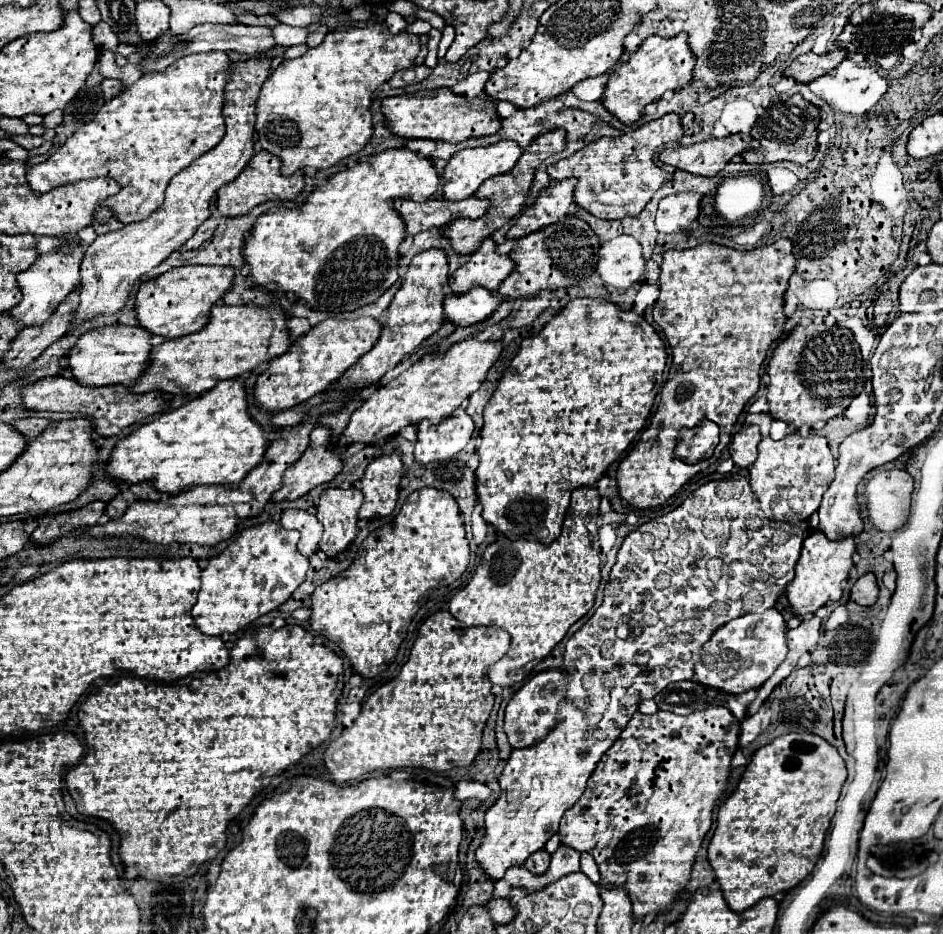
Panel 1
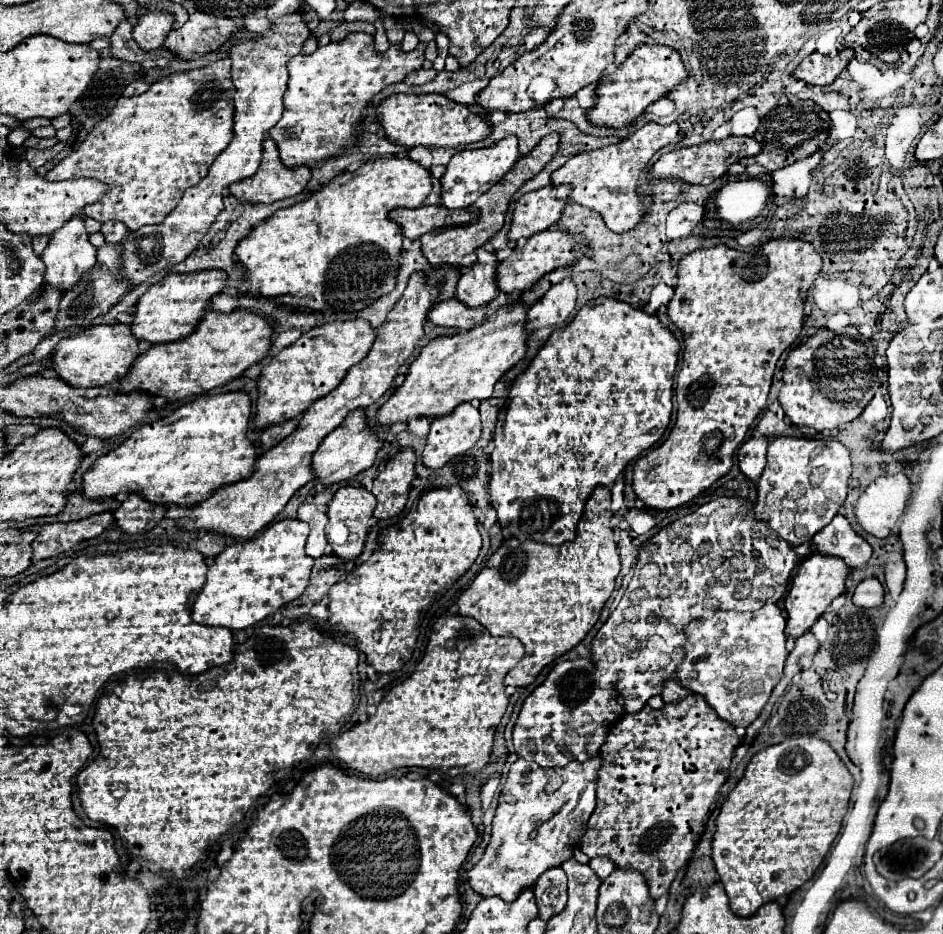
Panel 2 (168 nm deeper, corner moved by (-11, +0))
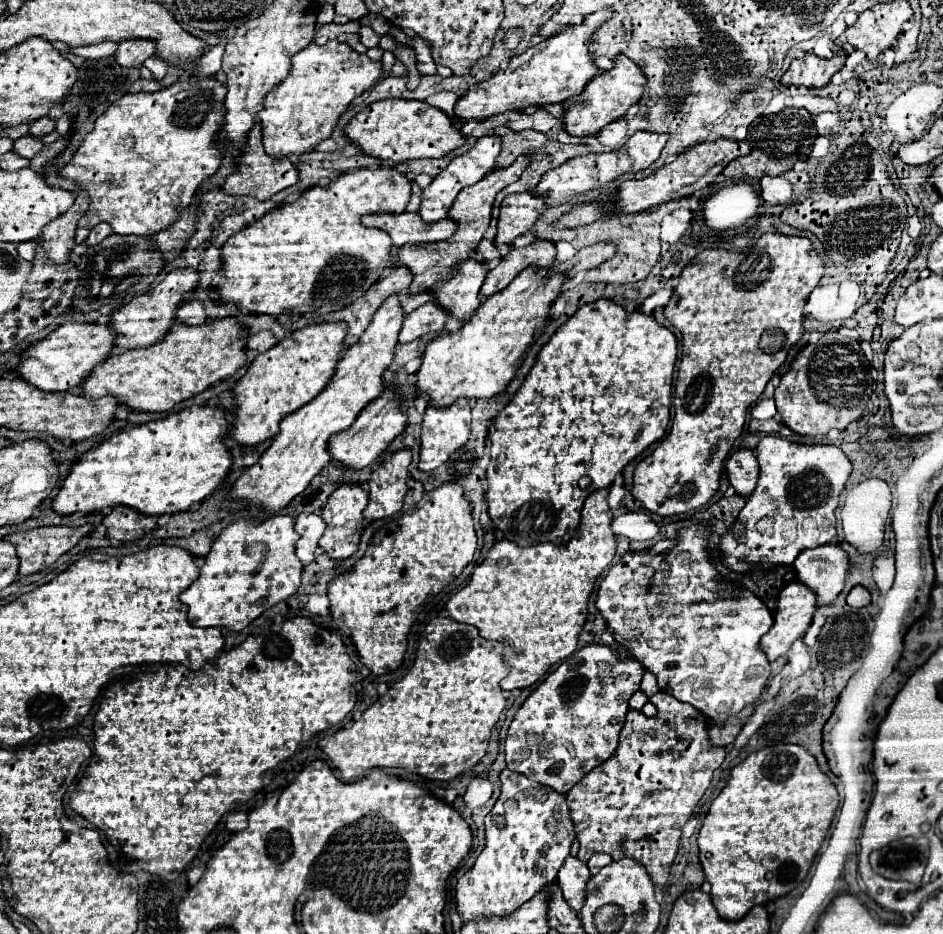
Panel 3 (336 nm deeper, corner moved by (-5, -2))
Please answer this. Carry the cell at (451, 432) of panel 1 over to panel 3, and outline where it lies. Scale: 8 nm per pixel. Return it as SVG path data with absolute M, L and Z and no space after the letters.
M466 398L456 400L450 408L428 406L420 434L420 470L434 470L448 456L466 444L470 436L470 404Z

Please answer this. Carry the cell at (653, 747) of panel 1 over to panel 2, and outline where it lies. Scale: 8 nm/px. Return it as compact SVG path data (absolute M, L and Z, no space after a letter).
M700 696L684 698L684 702L678 704L666 704L660 710L652 710L646 704L638 714L624 714L620 722L612 726L600 750L602 768L598 774L598 800L588 820L588 830L582 836L580 850L588 858L610 858L616 868L638 870L650 888L650 896L658 900L668 892L678 872L688 866L698 844L696 836L704 832L704 820L728 778L728 768L738 744L740 736L736 728L722 720Z

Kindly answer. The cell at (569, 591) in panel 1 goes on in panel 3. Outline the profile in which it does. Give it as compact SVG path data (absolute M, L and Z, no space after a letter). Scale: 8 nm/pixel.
M596 490L586 498L578 532L568 544L520 548L508 540L496 542L486 560L476 566L470 582L448 600L446 608L452 620L472 624L482 636L496 636L504 644L502 656L510 672L500 682L502 690L532 686L554 664L576 652L588 598L598 576L616 554L606 496L608 490Z

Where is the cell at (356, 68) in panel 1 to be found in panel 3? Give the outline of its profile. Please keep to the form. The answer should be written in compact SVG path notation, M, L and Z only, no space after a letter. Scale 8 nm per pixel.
M332 40L324 46L306 46L292 58L290 74L266 94L264 108L258 112L266 154L282 158L290 154L300 156L314 150L320 140L330 138L338 118L348 108L348 104L372 88L380 76L382 64L372 62L366 54L354 52L348 44Z

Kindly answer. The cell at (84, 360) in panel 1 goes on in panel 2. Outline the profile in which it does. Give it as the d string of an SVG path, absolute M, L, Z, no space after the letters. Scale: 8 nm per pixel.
M98 324L90 326L78 336L64 338L54 352L54 370L56 374L78 388L106 386L124 378L130 372L136 356L140 354L140 340L132 334L126 324Z

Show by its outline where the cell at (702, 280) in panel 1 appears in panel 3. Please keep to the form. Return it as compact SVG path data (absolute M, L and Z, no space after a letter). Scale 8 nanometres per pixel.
M766 234L766 246L760 250L748 250L748 252L728 252L728 250L704 250L700 252L694 262L690 262L680 276L680 284L674 290L674 296L670 298L668 306L664 308L664 316L672 322L672 326L682 334L682 360L680 360L680 368L678 368L678 380L676 380L676 390L674 390L674 420L672 420L672 428L670 434L658 444L658 448L646 456L634 470L634 488L632 494L636 500L640 500L644 504L644 508L648 512L654 512L658 516L676 516L676 514L686 514L694 508L704 506L718 490L720 486L720 474L724 468L724 460L732 448L732 444L736 442L736 438L742 434L744 422L746 422L746 414L748 408L760 398L760 394L764 392L768 380L772 378L772 374L784 364L788 350L802 338L804 328L802 328L802 320L804 320L804 304L810 296L810 292L818 286L820 278L824 276L824 262L818 256L814 244L808 238L798 238L798 236L782 236L782 234Z

